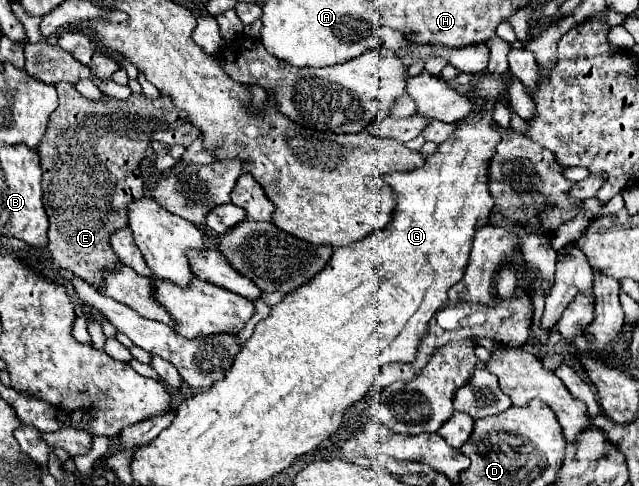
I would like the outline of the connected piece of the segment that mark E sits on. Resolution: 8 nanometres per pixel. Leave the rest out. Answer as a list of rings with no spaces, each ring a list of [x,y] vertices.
[[[59,82],[59,106],[51,114],[47,132],[37,148],[41,156],[43,170],[43,204],[49,216],[49,254],[65,270],[73,272],[77,278],[87,280],[95,288],[103,288],[103,274],[121,268],[117,254],[109,246],[109,230],[127,226],[127,206],[133,200],[143,198],[143,178],[139,164],[145,158],[145,150],[151,140],[163,138],[163,132],[169,132],[169,144],[183,144],[185,148],[199,138],[199,130],[191,126],[181,110],[177,110],[169,98],[161,96],[151,102],[143,94],[131,96],[127,100],[105,98],[101,102],[91,102],[83,98],[71,82]]]

